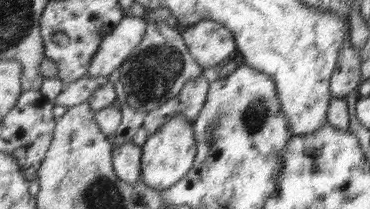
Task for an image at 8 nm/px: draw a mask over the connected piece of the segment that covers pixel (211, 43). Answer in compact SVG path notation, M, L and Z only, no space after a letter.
M204 19L181 31L191 57L203 69L217 66L236 49L231 31L212 19Z

